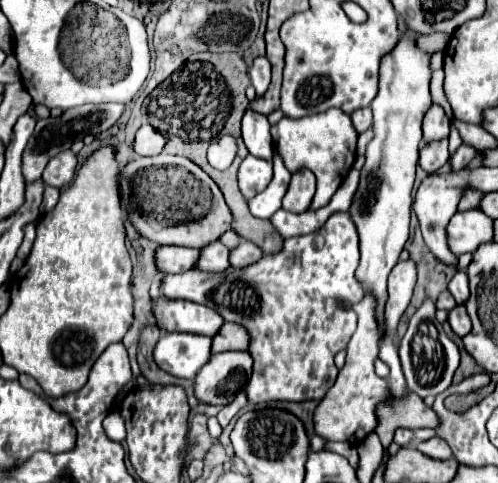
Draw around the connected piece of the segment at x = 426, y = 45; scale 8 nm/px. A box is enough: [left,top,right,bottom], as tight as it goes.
[416,33,448,55]

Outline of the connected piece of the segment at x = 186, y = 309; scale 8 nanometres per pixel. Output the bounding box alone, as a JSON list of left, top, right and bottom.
[152,297,226,337]

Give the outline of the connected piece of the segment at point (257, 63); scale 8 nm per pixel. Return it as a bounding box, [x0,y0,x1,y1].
[250,57,270,95]

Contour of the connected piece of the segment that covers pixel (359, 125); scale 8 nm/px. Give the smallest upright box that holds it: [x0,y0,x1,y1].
[350,107,372,133]

